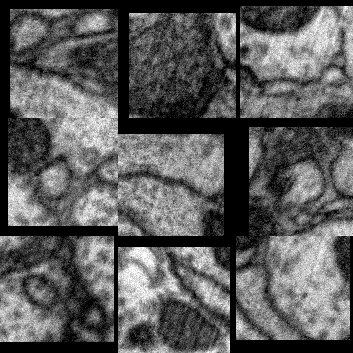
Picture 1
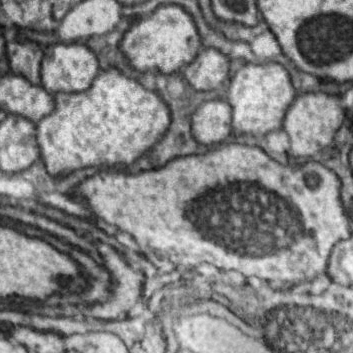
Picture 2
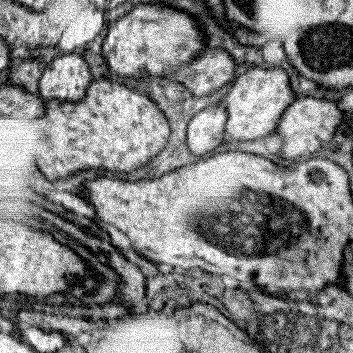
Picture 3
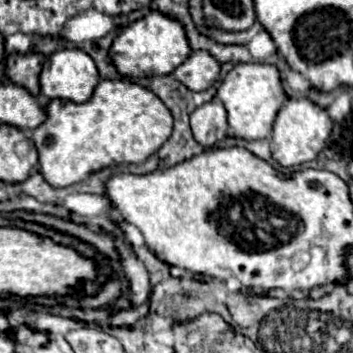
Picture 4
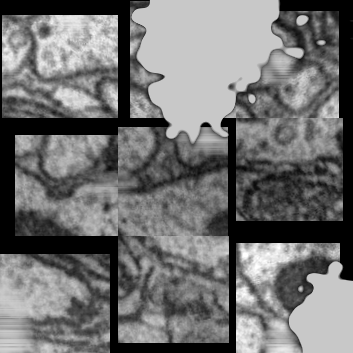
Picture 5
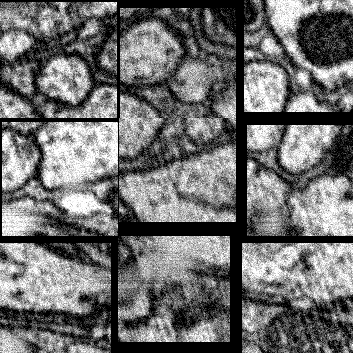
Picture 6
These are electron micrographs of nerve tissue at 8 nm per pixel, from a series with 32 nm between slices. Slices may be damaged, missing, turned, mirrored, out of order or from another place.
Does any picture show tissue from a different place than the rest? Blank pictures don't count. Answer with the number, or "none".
1

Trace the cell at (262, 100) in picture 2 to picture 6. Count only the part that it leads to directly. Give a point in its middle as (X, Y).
(256, 95)

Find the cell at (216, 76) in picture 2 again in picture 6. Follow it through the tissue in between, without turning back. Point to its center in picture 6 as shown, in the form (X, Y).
(190, 85)

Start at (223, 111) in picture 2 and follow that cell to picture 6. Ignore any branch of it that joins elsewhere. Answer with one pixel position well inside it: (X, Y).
(205, 122)

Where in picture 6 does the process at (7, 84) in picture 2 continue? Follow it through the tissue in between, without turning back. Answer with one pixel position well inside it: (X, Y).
(5, 108)

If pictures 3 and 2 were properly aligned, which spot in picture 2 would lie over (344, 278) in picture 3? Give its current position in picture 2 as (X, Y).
(337, 274)

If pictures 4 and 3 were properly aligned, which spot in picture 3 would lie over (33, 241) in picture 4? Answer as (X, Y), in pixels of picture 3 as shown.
(36, 235)

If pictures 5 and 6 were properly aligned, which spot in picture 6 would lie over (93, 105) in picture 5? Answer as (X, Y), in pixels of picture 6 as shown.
(97, 211)

